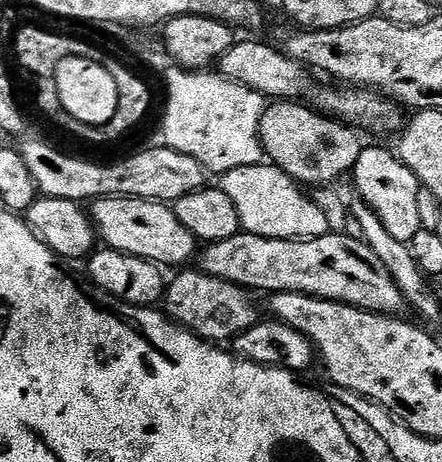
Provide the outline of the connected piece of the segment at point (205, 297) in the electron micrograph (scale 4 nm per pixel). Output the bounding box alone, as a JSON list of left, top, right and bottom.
[164,268,259,344]

